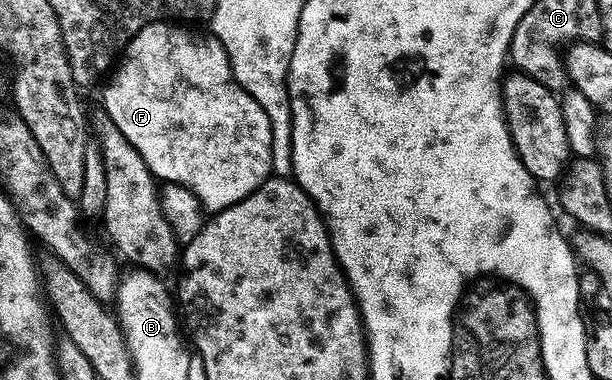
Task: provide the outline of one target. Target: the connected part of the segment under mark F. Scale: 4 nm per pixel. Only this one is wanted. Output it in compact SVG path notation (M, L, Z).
M177 21L143 25L125 47L123 58L108 79L103 109L111 121L119 125L119 133L135 145L139 157L147 161L154 179L191 189L206 212L216 213L243 201L243 197L255 193L255 189L270 178L273 166L267 113L259 109L255 97L238 85L227 53L216 35L204 35L201 29Z

